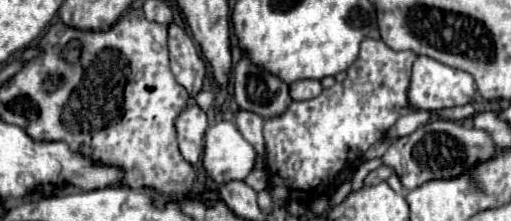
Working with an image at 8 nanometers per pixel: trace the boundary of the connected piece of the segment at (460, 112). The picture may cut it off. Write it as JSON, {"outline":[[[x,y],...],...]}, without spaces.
{"outline":[[[462,104],[454,108],[442,108],[442,110],[432,110],[432,116],[440,116],[444,120],[466,120],[474,114],[472,104]]]}

